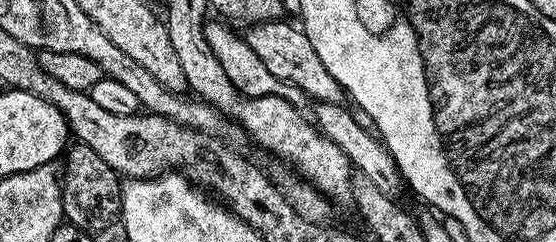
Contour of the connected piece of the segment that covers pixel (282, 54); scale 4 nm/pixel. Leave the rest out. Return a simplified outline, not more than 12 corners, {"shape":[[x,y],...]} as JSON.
{"shape":[[287,20],[246,35],[276,83],[342,103],[341,84]]}

